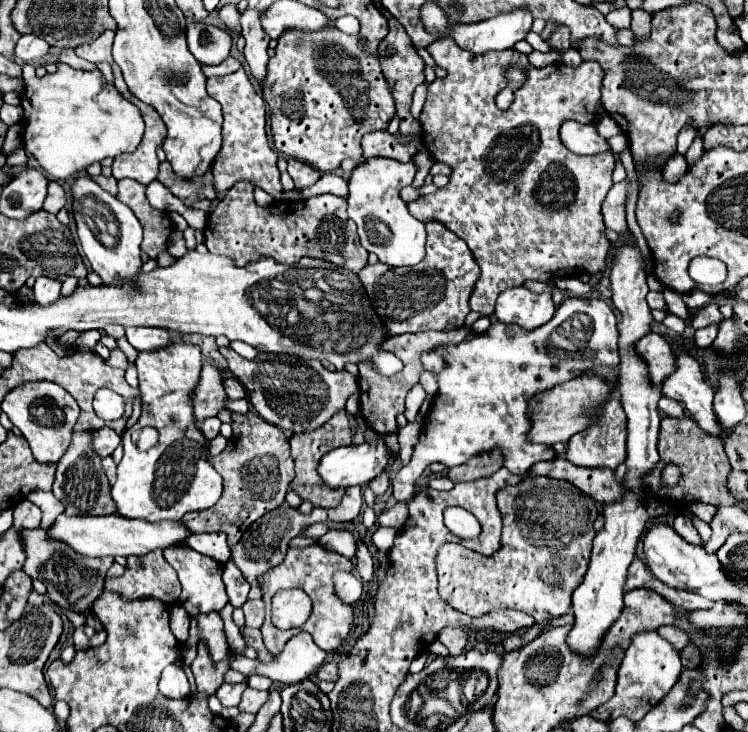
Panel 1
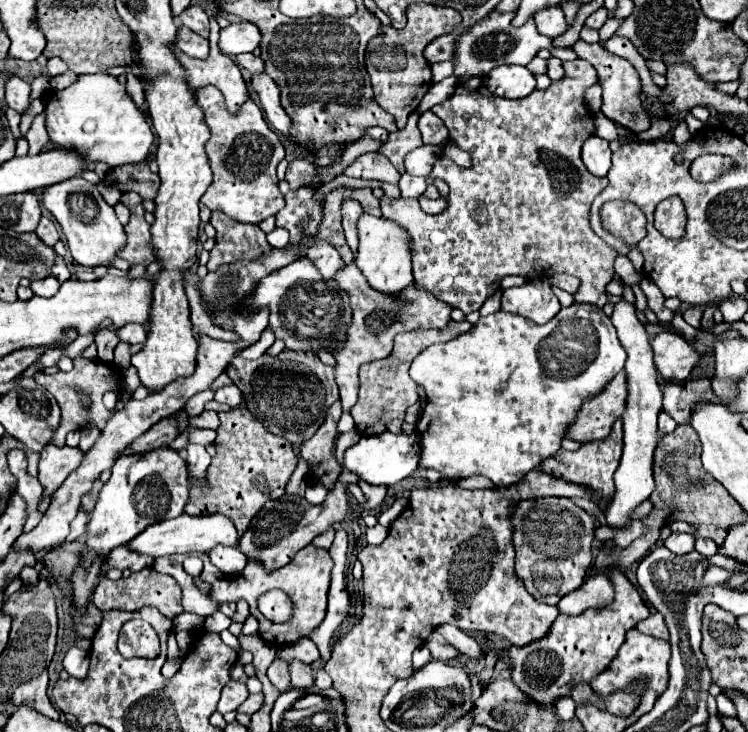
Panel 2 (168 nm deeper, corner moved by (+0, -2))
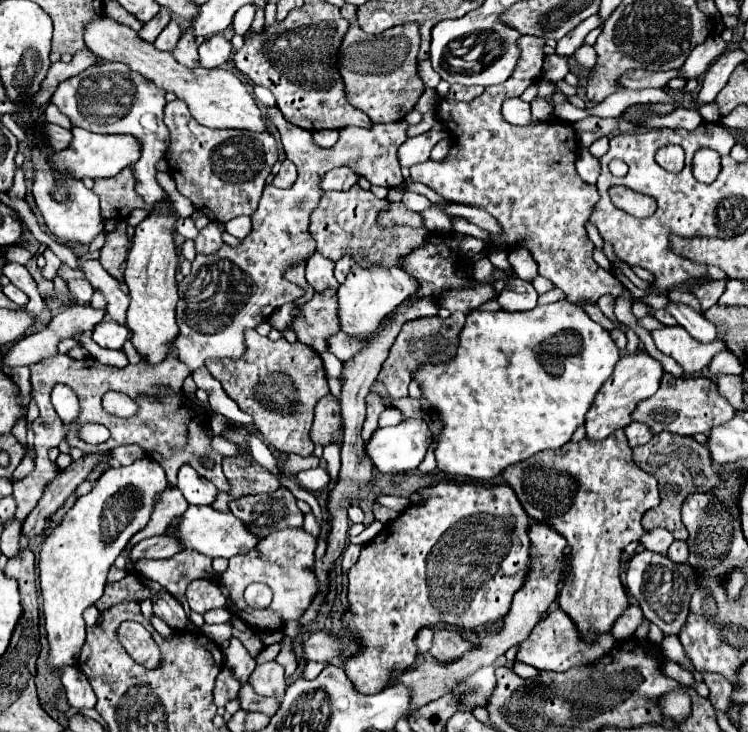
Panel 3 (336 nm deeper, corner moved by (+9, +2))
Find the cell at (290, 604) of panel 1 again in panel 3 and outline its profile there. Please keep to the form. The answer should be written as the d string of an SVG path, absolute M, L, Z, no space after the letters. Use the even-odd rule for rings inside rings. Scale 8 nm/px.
M251 583L245 589L245 601L253 609L265 609L271 603L271 589L263 583Z

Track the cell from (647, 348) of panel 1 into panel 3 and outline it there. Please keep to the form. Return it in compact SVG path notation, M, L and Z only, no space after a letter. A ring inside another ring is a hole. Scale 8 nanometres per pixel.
M681 325L661 327L657 331L651 331L651 335L657 349L665 355L671 355L685 369L685 373L697 373L705 369L711 359L725 349L725 343L721 339L711 343L695 341Z

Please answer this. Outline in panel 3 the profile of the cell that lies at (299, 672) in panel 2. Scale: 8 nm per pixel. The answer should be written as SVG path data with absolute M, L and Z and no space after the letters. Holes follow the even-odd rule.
M275 661L257 665L255 671L249 677L249 685L253 687L255 693L259 693L263 697L283 699L285 689L287 689L283 667L279 663L275 663Z

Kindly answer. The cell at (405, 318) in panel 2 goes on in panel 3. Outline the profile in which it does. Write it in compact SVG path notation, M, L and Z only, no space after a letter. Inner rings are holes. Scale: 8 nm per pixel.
M313 253L313 255L307 259L307 281L311 281L311 285L313 285L317 291L337 289L339 283L335 281L333 269L335 269L335 263L333 263L331 259L323 257L321 253Z

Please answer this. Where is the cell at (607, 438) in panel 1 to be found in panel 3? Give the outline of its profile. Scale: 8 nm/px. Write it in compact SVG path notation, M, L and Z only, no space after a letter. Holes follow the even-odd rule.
M617 429L611 433L611 437L605 437L603 441L593 439L581 439L577 443L569 441L561 449L547 449L539 451L533 457L519 461L515 465L509 465L501 473L503 481L515 491L519 497L525 513L537 521L545 523L555 533L567 539L567 547L571 549L571 555L567 559L565 571L563 571L563 585L559 593L559 607L567 611L569 617L579 625L579 633L587 639L595 639L603 633L611 631L613 621L627 609L627 593L621 585L619 573L621 573L621 553L623 547L631 542L638 542L639 537L645 533L641 527L641 517L647 509L659 505L659 491L657 481L649 473L643 473L631 459L631 449L627 445L627 439L623 435L623 429Z

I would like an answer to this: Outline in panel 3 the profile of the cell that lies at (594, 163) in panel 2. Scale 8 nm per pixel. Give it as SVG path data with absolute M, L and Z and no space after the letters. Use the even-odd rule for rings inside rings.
M581 149L579 151L579 157L577 157L577 173L579 173L579 177L585 183L589 183L589 185L595 185L597 183L597 177L599 177L599 161L589 155L589 149Z

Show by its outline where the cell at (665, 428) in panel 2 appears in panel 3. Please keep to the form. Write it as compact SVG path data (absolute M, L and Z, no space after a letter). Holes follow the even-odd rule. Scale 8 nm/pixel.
M631 423L631 425L627 425L625 429L625 437L627 437L627 443L629 443L629 447L631 449L635 449L635 447L639 447L639 445L645 445L645 443L649 443L651 441L651 431L647 429L647 425L639 425L639 423Z

